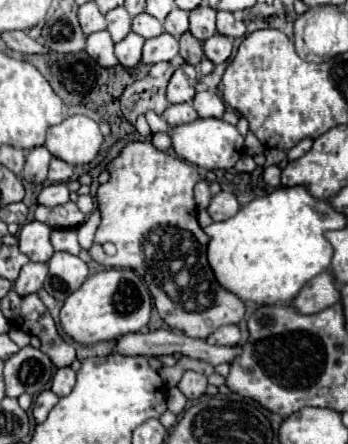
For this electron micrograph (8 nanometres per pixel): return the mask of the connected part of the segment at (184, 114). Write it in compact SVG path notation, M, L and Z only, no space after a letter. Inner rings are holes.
M184 102L184 104L172 104L166 108L166 112L162 114L164 120L168 122L170 128L176 128L180 124L188 124L188 122L194 122L198 118L194 106L190 102Z

